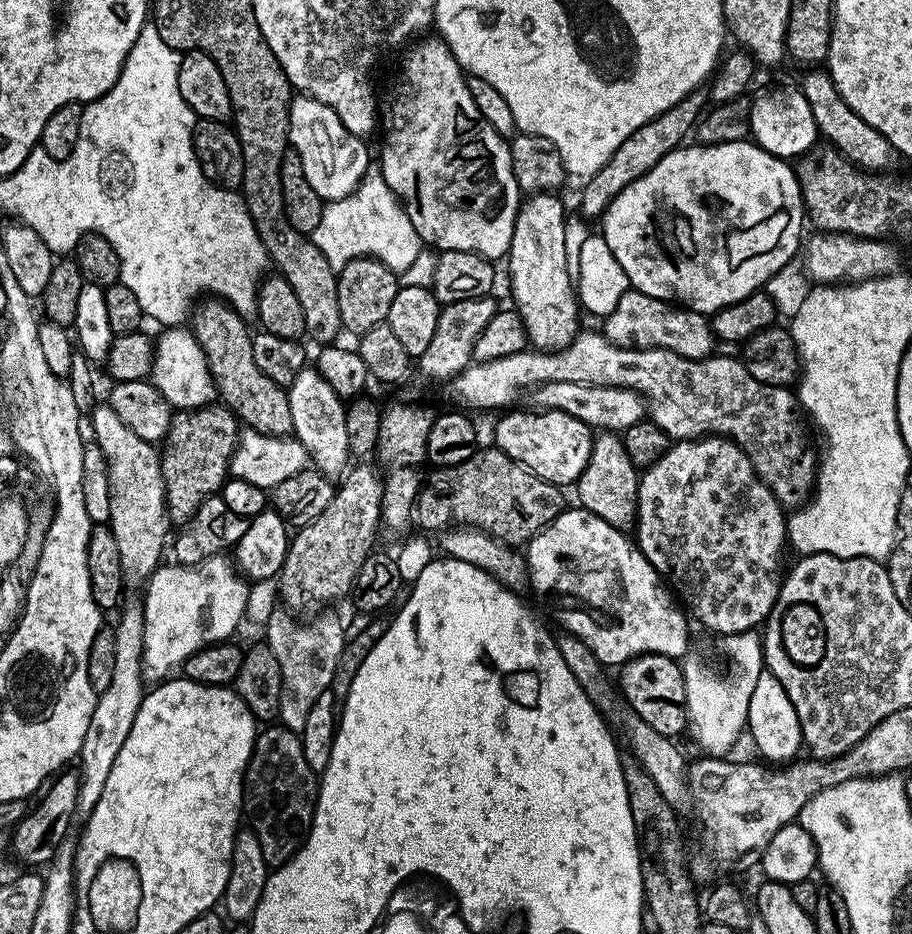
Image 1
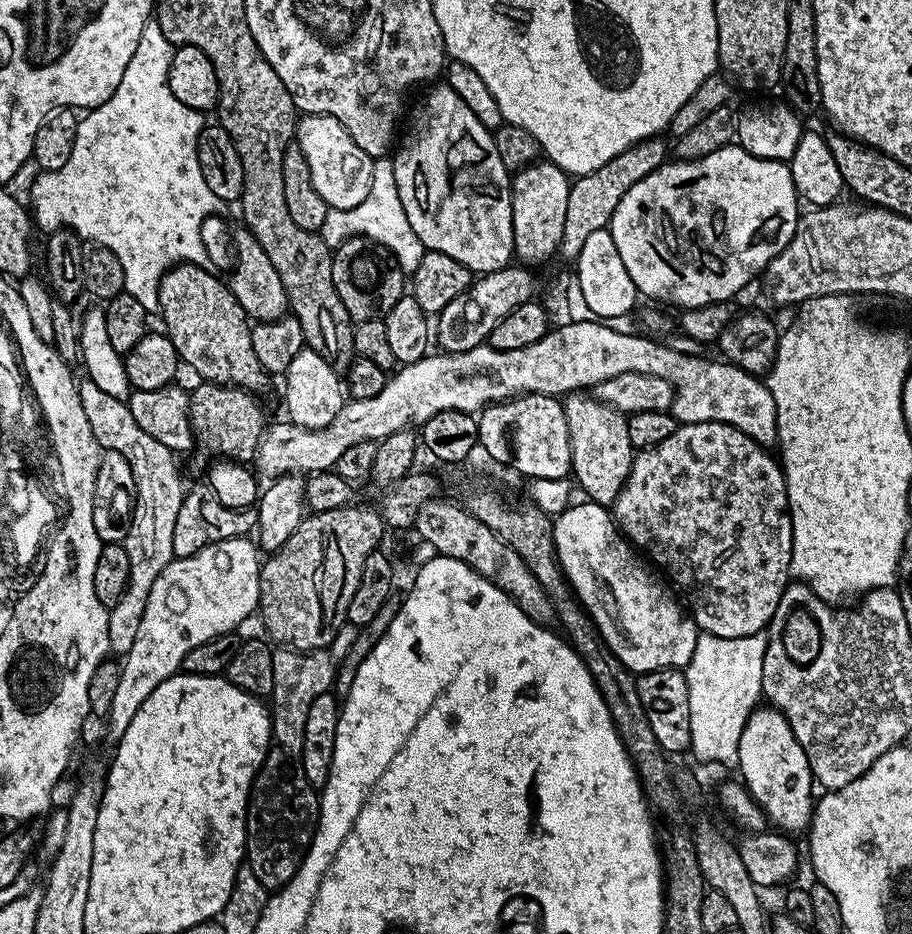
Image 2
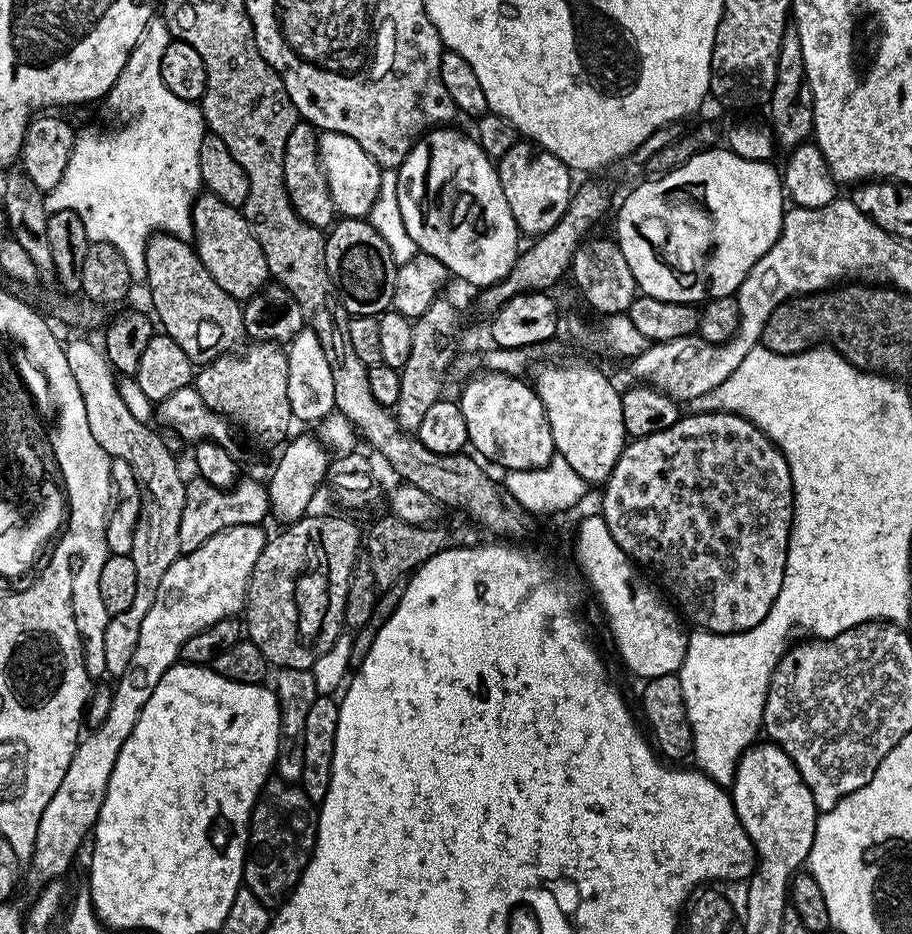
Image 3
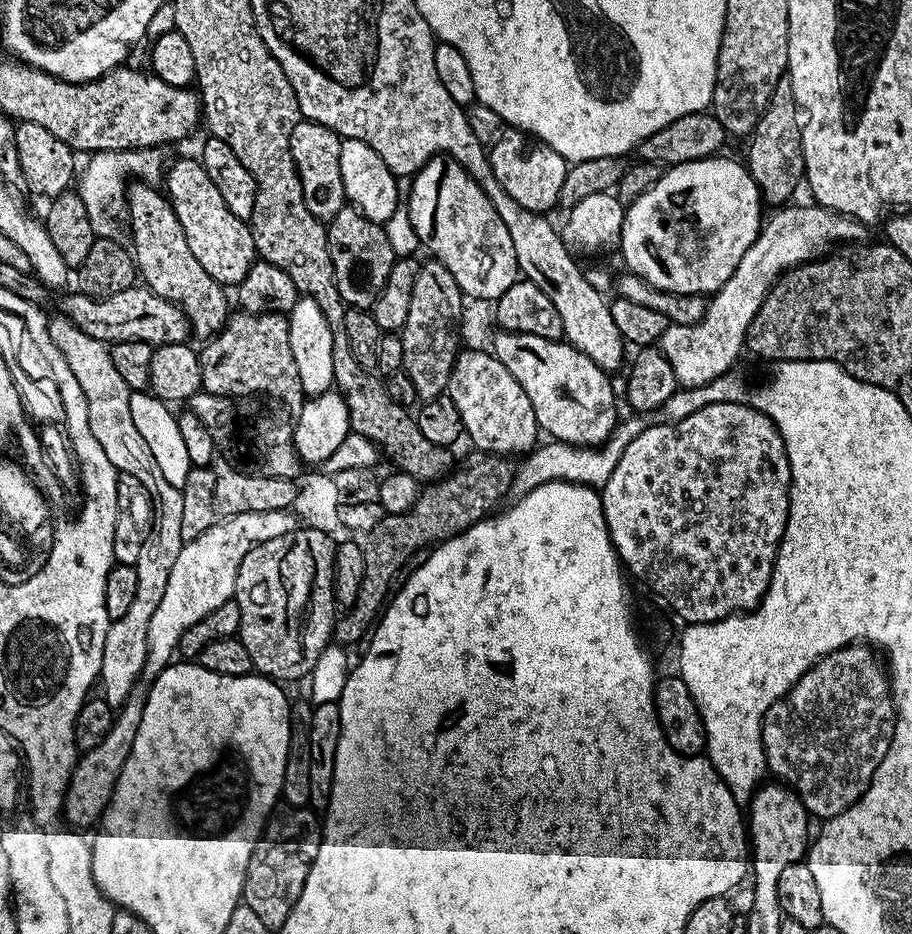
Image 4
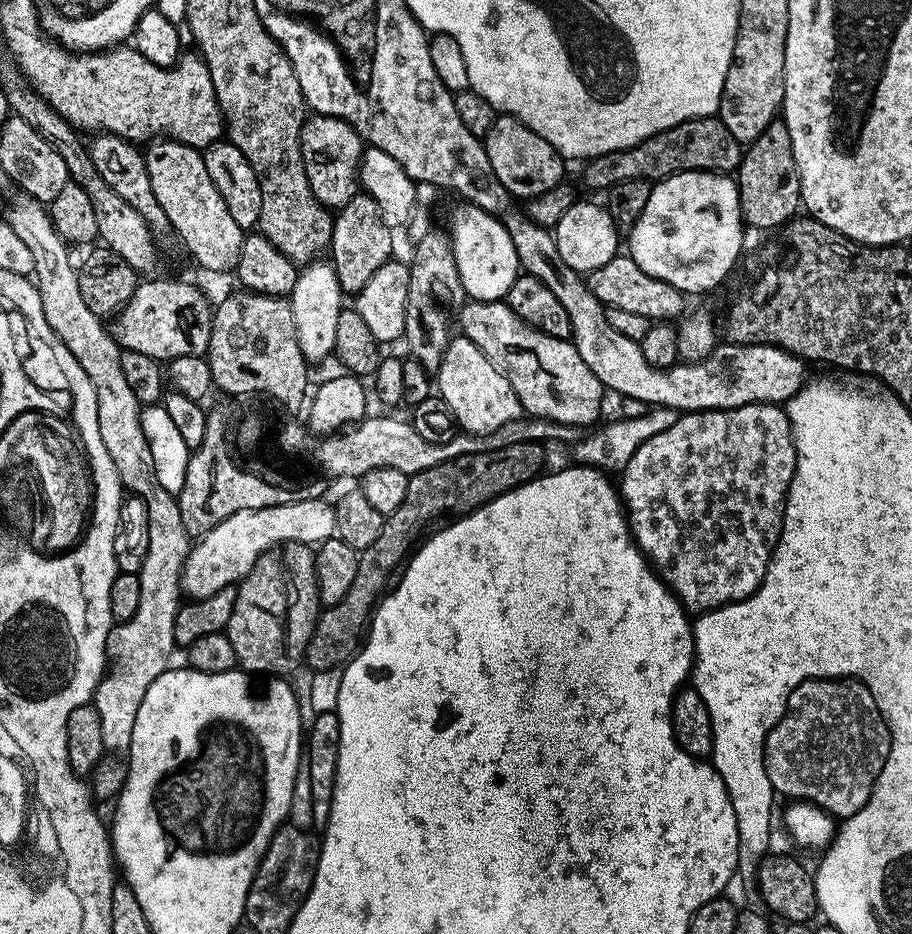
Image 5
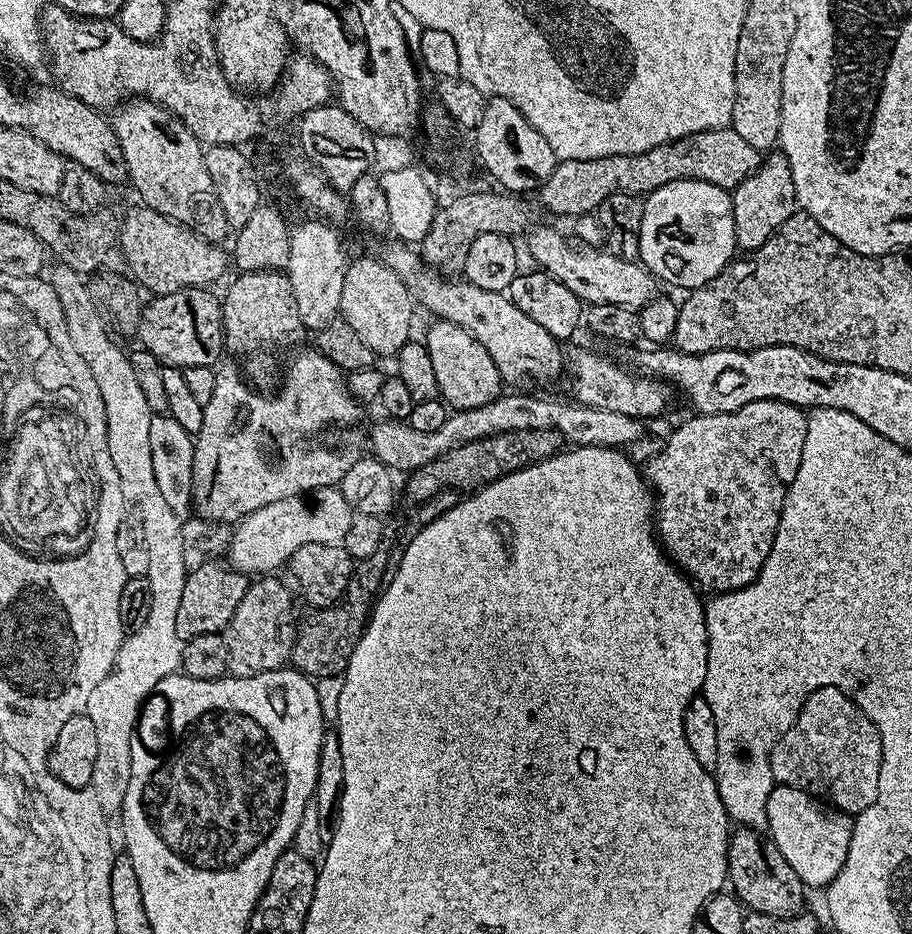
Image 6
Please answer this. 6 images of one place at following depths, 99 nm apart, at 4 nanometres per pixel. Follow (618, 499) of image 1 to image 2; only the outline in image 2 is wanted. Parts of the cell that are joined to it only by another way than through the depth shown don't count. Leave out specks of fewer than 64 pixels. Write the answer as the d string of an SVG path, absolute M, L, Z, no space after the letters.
M572 394L563 401L566 426L570 430L570 454L572 455L571 475L576 476L580 488L593 504L610 506L630 470L634 449L630 442L628 416L603 404L592 394Z

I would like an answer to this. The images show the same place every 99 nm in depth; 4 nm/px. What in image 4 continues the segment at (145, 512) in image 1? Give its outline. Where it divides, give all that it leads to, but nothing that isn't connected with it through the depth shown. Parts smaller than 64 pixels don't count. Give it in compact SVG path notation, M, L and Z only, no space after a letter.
M56 314L49 319L48 333L62 350L62 358L66 358L66 366L78 378L78 386L82 386L82 394L86 394L86 410L90 414L90 430L94 430L94 438L98 438L98 446L106 450L106 458L114 462L117 473L134 474L138 482L148 491L152 499L152 529L142 542L142 554L138 557L135 570L138 574L138 590L134 594L134 602L130 610L122 614L122 618L111 621L108 625L106 642L102 646L102 666L98 677L98 688L101 688L102 699L112 709L119 709L126 702L133 688L144 674L144 663L148 647L146 646L146 630L150 630L150 618L154 610L158 610L158 602L162 602L162 593L166 590L166 582L170 578L170 566L174 566L174 558L183 550L185 541L182 538L182 498L181 489L170 486L166 478L162 478L162 470L158 470L158 462L154 462L154 454L150 454L150 446L138 434L138 426L134 426L134 418L130 418L130 394L132 393L122 382L118 370L114 367L109 345L98 338L90 338L90 334L82 334L65 316Z

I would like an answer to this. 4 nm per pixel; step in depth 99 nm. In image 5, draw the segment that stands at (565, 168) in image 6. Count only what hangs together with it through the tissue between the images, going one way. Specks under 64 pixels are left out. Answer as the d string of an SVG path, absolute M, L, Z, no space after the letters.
M719 115L699 116L696 120L678 122L629 148L593 156L583 165L584 184L594 191L618 186L618 182L630 182L630 178L642 178L659 182L679 172L718 172L732 174L739 169L742 145L726 130Z

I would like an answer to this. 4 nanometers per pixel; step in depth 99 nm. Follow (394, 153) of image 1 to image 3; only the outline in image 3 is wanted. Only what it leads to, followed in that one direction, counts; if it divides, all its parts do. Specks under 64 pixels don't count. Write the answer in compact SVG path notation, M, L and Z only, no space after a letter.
M441 126L425 132L400 164L396 181L402 222L406 222L406 231L414 238L419 251L438 258L455 279L457 276L473 284L476 290L488 288L510 274L521 247L522 233L514 222L514 214L510 214L510 206L506 206L497 165L469 133L467 136L459 132L456 126Z

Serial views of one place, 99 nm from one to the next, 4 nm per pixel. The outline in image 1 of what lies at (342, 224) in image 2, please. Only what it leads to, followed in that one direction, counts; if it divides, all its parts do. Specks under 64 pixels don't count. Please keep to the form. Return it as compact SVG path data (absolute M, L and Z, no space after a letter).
M376 162L369 163L355 192L346 198L325 203L322 222L318 222L310 239L322 254L326 254L326 262L337 270L346 267L351 260L371 256L373 260L382 261L391 272L399 274L413 265L422 249L414 222L410 222L400 197L386 186L380 165Z

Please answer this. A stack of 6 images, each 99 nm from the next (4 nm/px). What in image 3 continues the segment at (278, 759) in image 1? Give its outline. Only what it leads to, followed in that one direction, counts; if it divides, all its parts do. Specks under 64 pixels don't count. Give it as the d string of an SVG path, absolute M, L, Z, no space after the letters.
M279 778L269 779L265 784L248 827L248 854L244 857L242 881L243 887L248 888L258 902L276 906L288 899L316 848L317 819L317 805L303 788Z

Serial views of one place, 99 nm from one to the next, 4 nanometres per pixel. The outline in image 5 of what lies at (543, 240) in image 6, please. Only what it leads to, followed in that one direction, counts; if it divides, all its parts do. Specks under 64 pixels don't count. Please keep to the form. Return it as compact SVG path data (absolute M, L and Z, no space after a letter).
M617 254L612 261L606 262L604 266L598 266L593 272L587 273L586 283L589 290L594 294L594 298L598 298L598 302L602 302L605 308L630 310L630 314L642 314L650 322L672 322L685 311L685 309L683 310L684 300L686 300L685 293L679 292L674 286L670 286L670 282L662 282L658 278L646 274L646 270L642 270L642 266L638 266L638 262L634 262L631 255L628 254Z

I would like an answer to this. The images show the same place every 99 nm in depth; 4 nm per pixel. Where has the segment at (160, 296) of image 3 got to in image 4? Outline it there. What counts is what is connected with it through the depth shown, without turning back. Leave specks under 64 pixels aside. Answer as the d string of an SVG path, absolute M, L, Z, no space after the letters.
M131 181L125 189L126 218L130 220L131 251L134 253L138 276L154 294L174 301L188 316L193 337L207 342L219 334L228 322L230 309L224 297L225 289L206 270L198 258L190 254L182 224L174 214L167 195L147 181Z

